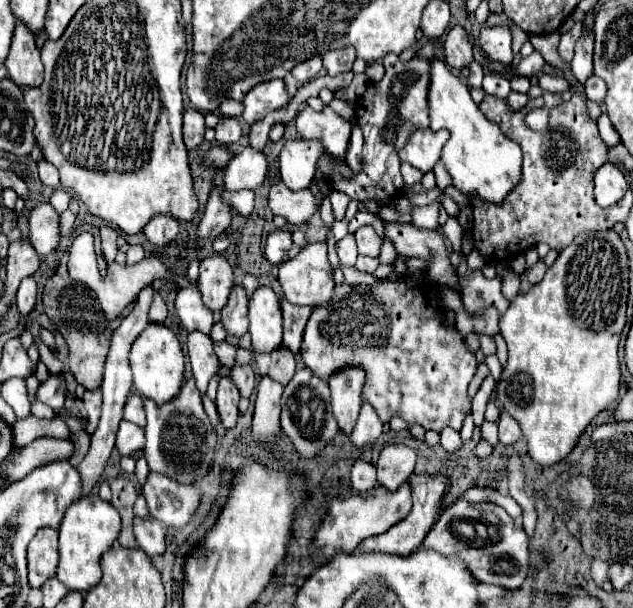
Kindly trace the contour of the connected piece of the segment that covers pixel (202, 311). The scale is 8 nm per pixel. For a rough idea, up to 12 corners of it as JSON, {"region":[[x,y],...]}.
{"region":[[197,287],[177,293],[175,311],[187,331],[209,333],[211,311]]}

